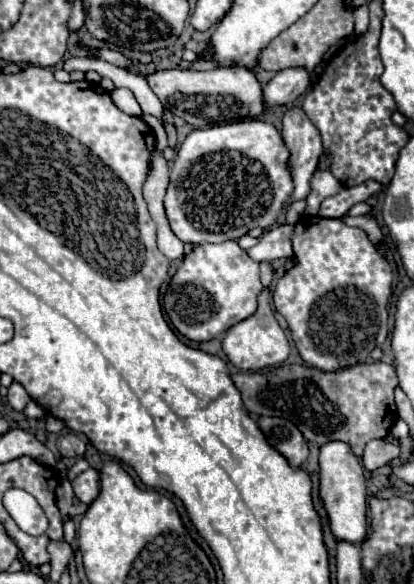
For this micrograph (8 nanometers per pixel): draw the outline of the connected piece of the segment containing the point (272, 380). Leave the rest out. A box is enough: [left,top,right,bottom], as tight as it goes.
[232,363,398,457]

